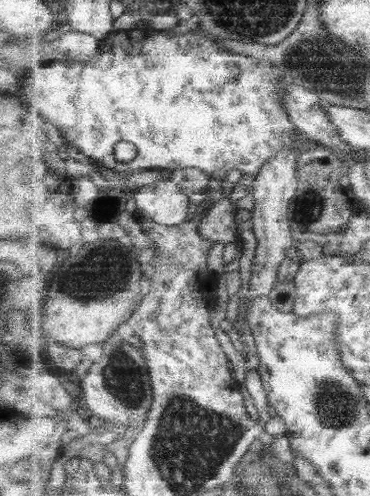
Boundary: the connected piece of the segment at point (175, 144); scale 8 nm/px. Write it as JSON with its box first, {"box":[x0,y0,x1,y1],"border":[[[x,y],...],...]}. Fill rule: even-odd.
{"box":[17,26,304,181],"border":[[[136,26],[129,30],[115,30],[109,37],[103,39],[104,46],[100,49],[100,52],[95,57],[92,57],[89,61],[80,62],[77,60],[63,59],[56,60],[53,56],[50,58],[44,58],[44,64],[42,69],[47,69],[45,73],[43,71],[37,73],[31,73],[27,71],[27,66],[22,62],[21,55],[17,58],[18,71],[21,71],[21,79],[18,80],[19,85],[19,99],[21,99],[21,105],[23,109],[29,109],[29,111],[41,111],[43,119],[51,125],[55,125],[63,137],[75,145],[79,151],[84,155],[89,155],[89,158],[93,163],[102,165],[107,169],[116,171],[119,174],[125,171],[125,173],[133,173],[145,170],[162,170],[169,169],[175,171],[177,169],[187,169],[193,167],[199,169],[207,175],[210,175],[211,179],[218,179],[220,181],[227,179],[227,173],[232,169],[238,170],[243,175],[250,175],[251,177],[257,176],[262,172],[263,165],[267,165],[269,159],[277,157],[283,149],[291,149],[295,145],[300,145],[300,142],[304,142],[301,134],[294,128],[294,122],[290,120],[290,114],[282,105],[282,91],[286,86],[287,80],[285,74],[281,69],[277,69],[270,61],[266,59],[249,59],[249,56],[245,57],[241,54],[231,54],[229,51],[225,51],[224,48],[219,47],[211,36],[209,39],[202,31],[190,31],[189,33],[176,33],[174,27],[169,30],[153,30],[148,27]],[[119,141],[127,141],[132,143],[136,149],[136,156],[129,163],[119,163],[115,159],[115,145]]]}

